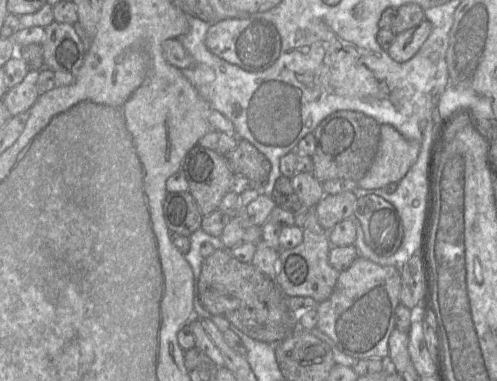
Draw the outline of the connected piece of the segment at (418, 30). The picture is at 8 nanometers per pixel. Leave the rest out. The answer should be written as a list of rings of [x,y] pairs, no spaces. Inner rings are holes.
[[[425,18],[415,27],[396,35],[388,49],[388,55],[398,63],[411,59],[426,41],[432,30],[432,24]]]

